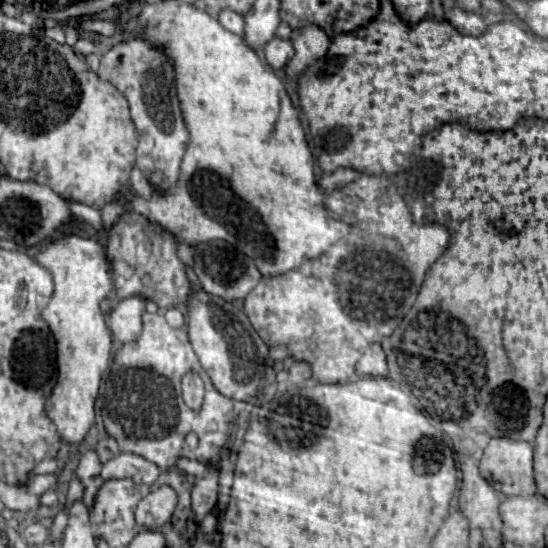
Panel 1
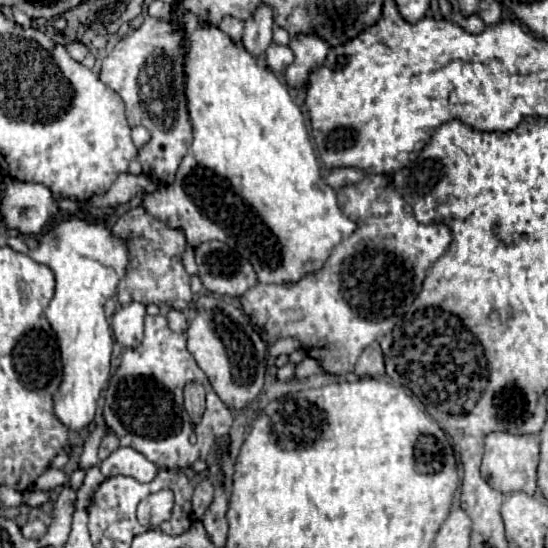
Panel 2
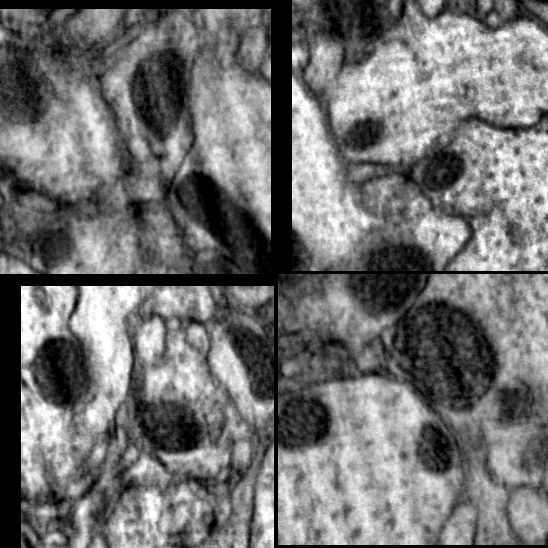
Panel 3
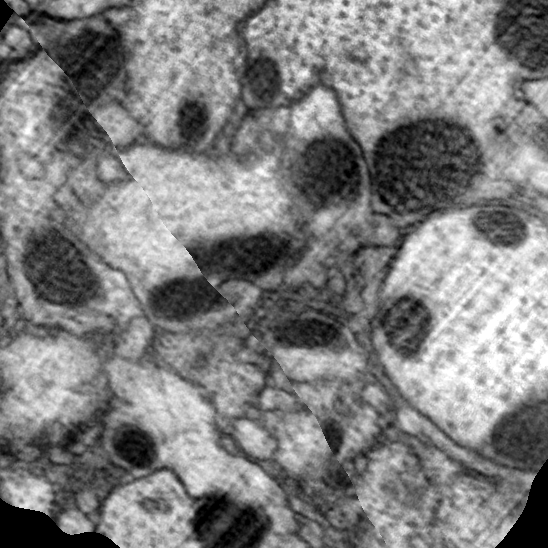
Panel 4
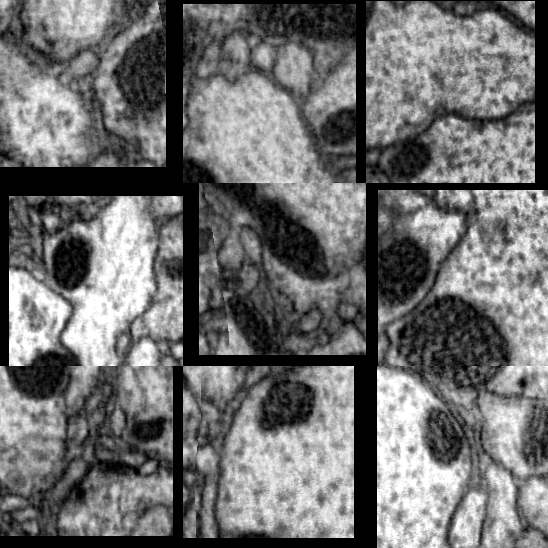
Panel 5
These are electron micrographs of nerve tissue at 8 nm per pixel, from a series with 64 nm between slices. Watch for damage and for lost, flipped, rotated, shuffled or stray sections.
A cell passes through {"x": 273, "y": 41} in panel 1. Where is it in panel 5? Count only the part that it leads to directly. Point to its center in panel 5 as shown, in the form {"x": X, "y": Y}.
{"x": 264, "y": 57}

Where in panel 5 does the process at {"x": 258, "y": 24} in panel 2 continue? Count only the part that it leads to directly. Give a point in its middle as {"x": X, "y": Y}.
{"x": 236, "y": 59}

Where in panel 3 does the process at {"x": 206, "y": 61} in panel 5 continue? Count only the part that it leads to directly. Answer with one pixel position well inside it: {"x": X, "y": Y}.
{"x": 228, "y": 42}

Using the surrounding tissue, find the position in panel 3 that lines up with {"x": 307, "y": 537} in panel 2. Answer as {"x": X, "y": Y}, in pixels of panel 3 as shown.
{"x": 310, "y": 533}

